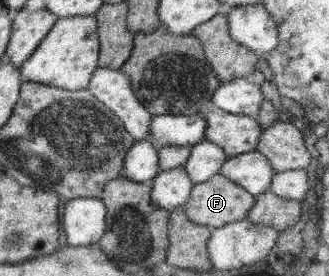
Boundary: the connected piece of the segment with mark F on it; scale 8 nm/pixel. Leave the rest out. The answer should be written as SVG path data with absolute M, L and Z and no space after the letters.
M219 173L210 180L194 184L183 210L193 223L214 229L231 222L245 220L255 200L256 196Z

